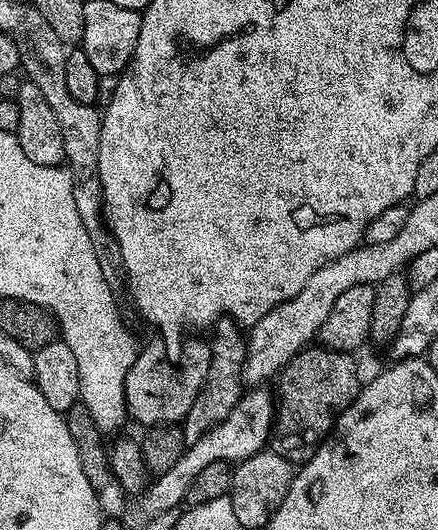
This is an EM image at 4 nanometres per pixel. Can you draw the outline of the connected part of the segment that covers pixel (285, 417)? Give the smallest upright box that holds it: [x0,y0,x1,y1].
[276,345,358,465]

